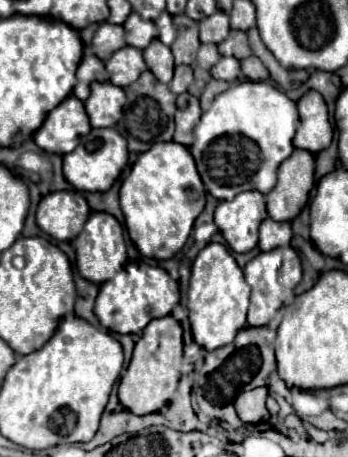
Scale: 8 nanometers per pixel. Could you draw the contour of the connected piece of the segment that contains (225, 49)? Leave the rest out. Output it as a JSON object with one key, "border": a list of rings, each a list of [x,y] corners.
{"border":[[[231,29],[231,35],[219,45],[219,53],[231,55],[231,57],[237,57],[237,59],[249,57],[251,49],[249,49],[249,43],[247,43],[247,33]]]}

